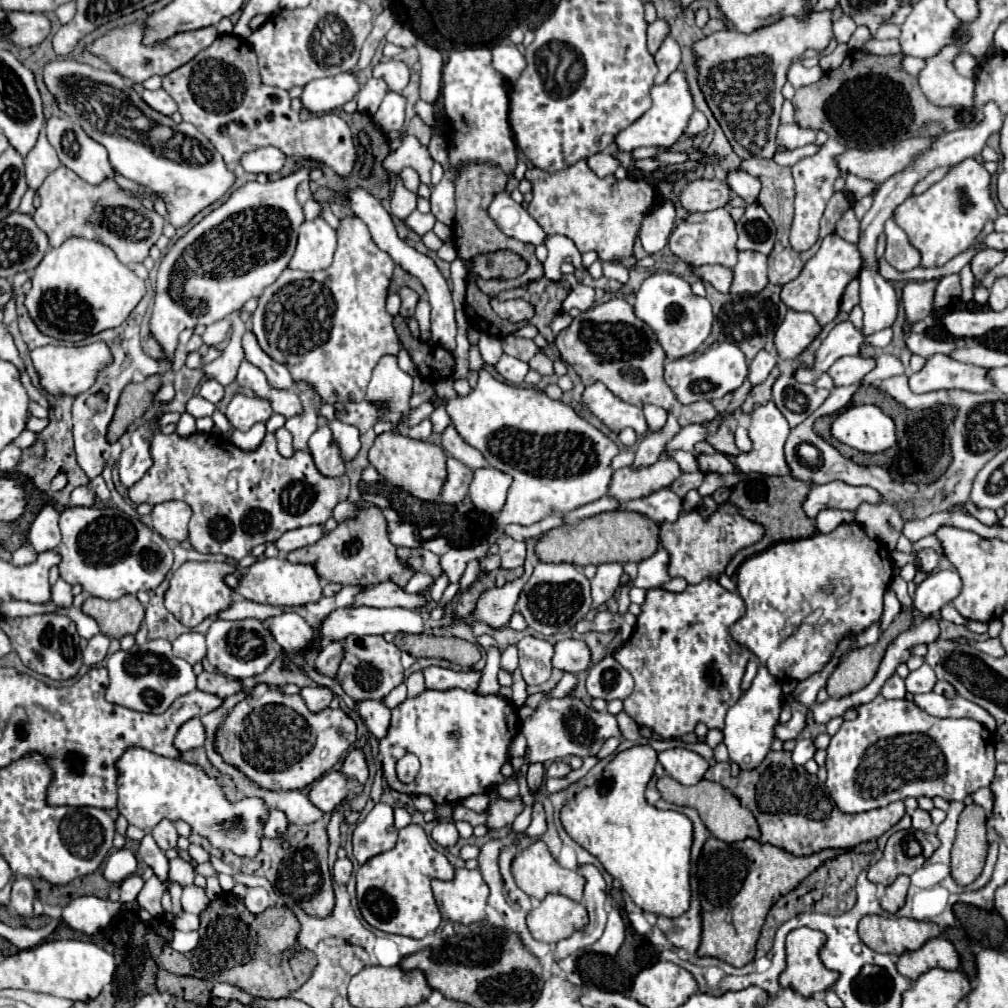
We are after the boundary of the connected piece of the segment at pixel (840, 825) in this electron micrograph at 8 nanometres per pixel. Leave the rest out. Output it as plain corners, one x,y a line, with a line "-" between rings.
770,751
758,767
744,769
738,777
730,775
730,763
716,763
706,771
704,779
720,783
738,797
742,807
752,811
760,825
760,843
776,845
792,855
812,855
822,849
854,849
864,841
874,841
884,835
906,813
902,801
856,815
842,813
824,783
816,775
806,773
804,767
794,765
788,751

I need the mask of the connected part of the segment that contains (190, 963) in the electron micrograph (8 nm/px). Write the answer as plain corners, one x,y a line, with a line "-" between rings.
220,893
200,913
198,931
202,939
198,947
190,953
178,953
172,947
164,947
160,953
160,965
174,975
190,975
236,985
252,997
282,999
298,989
298,985
302,985
316,967
314,953
306,953
302,949
290,959
290,963
282,965
280,961
280,953
284,949
298,949
298,929
298,919
288,907
268,907
256,917
234,893

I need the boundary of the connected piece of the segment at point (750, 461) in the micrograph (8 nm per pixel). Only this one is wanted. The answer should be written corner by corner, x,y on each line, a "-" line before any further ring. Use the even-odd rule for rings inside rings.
774,401
758,405
752,411
752,421
748,431
754,449
750,453
740,453
738,457
734,457
734,461
738,461
742,469
754,469
756,473
788,475
784,443
790,433
790,427
786,417
774,405

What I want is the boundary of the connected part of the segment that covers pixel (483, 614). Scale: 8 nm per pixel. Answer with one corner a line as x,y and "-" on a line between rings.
526,539
526,563
524,563
524,575
522,577
518,577
518,579
514,579
502,587
486,589
478,597
476,607
472,611
474,621
480,621
480,623
484,623
496,631
510,623
518,595
520,595
524,583
530,579
534,565
536,565
536,557
533,557
534,547
533,540

